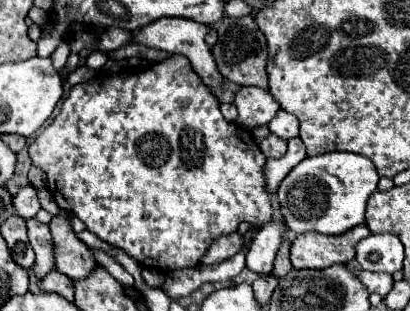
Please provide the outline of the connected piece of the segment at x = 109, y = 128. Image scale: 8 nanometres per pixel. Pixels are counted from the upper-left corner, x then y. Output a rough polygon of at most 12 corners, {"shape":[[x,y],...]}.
{"shape":[[185,55],[79,83],[29,145],[143,267],[271,219]]}

